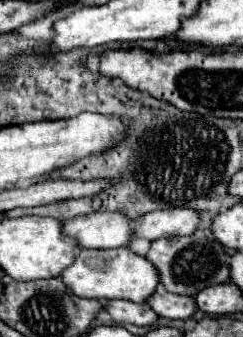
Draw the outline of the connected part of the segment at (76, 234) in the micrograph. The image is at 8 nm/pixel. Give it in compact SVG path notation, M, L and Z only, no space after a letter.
M91 213L63 221L63 233L73 237L79 249L125 247L131 229L131 221L123 213Z

